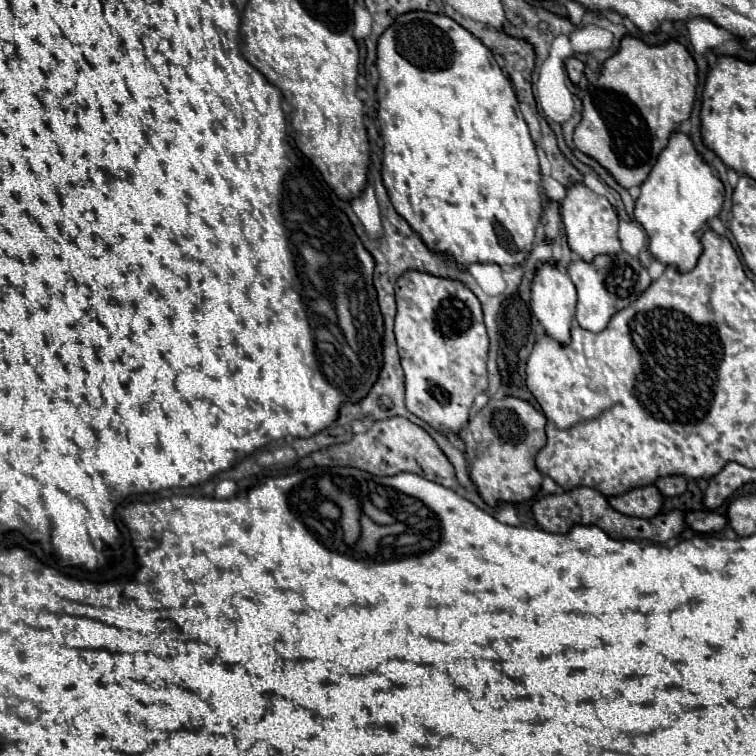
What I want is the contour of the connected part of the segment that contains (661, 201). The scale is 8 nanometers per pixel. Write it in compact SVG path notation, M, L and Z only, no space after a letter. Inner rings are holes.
M674 133L660 153L652 173L640 187L634 217L648 235L648 253L668 269L686 273L696 267L702 255L700 237L710 229L710 221L720 215L724 203L724 185L696 153L690 137Z

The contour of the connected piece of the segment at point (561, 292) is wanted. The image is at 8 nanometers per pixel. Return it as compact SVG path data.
M542 265L532 279L532 313L540 321L544 333L560 345L570 343L570 327L576 311L576 287L566 273L560 273L552 265Z

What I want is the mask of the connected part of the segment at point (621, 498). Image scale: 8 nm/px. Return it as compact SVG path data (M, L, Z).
M648 485L648 487L632 489L632 491L628 491L624 495L618 495L618 497L610 497L608 503L616 511L620 511L624 515L650 519L650 517L654 517L660 511L662 495L660 495L660 491L654 485Z

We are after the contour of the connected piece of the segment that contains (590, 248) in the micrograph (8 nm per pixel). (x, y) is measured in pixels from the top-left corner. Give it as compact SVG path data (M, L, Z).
M576 183L568 189L562 203L562 223L570 249L586 263L592 263L596 255L620 255L622 247L618 241L618 217L612 211L610 201L604 195L592 193L586 185Z

